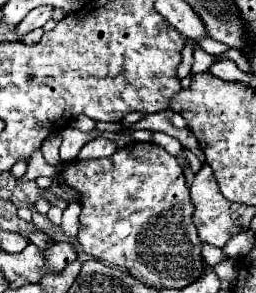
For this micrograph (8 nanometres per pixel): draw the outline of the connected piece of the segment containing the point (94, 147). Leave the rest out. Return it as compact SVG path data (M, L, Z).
M99 137L99 139L93 139L91 143L87 143L81 153L79 153L79 159L97 159L97 157L109 157L117 151L117 143L111 141L111 139L105 139L105 137Z

